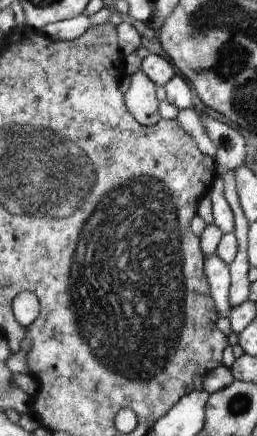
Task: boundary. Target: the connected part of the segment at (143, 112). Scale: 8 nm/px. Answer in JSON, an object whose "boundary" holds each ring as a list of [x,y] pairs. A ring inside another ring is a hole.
{"boundary":[[[141,69],[135,70],[129,78],[129,86],[122,96],[125,108],[137,124],[153,126],[160,119],[158,101],[154,94],[156,86],[141,72]]]}

